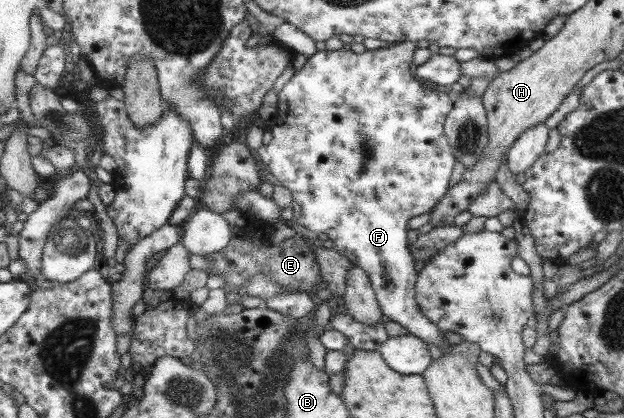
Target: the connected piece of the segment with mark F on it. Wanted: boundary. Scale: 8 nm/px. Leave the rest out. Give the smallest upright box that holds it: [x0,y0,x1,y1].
[255,42,455,353]

